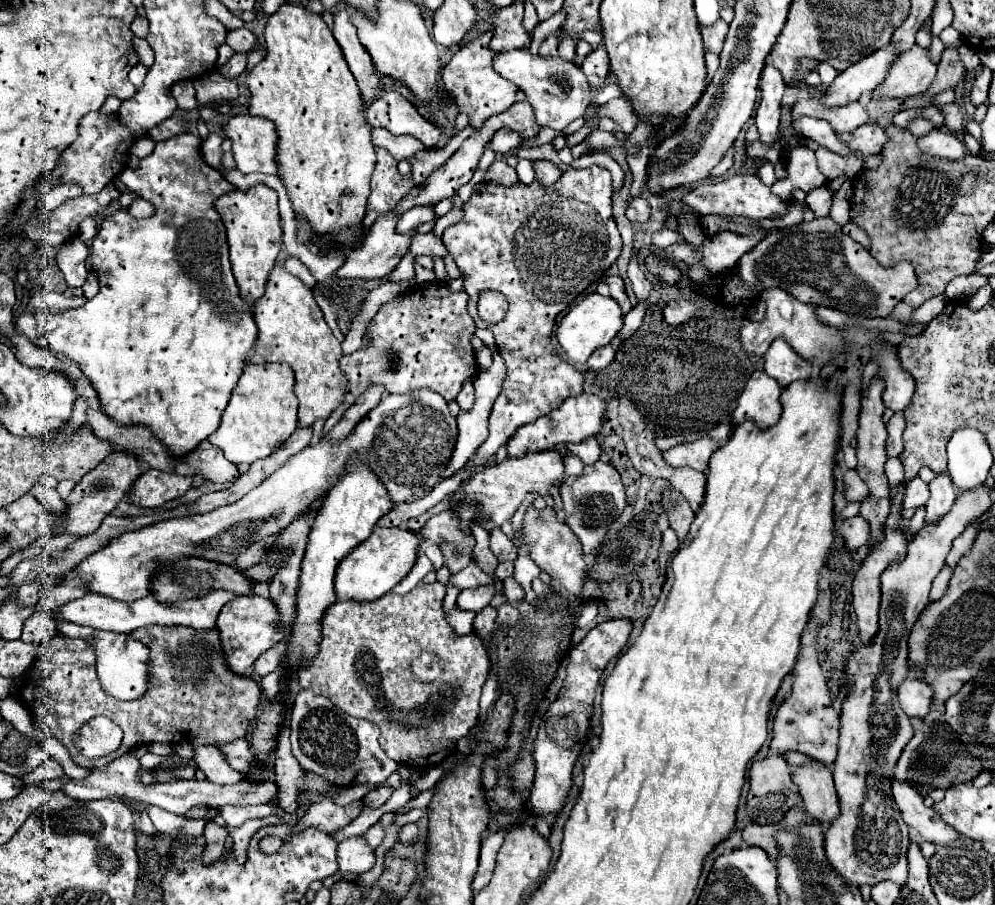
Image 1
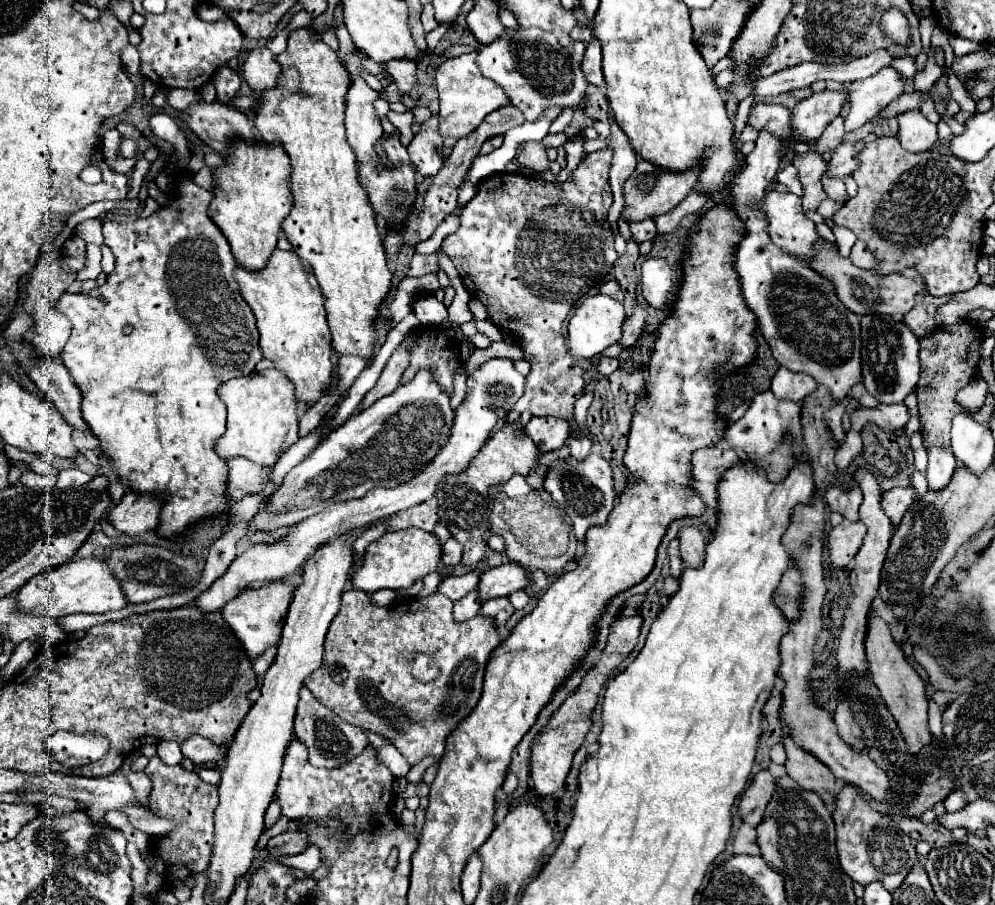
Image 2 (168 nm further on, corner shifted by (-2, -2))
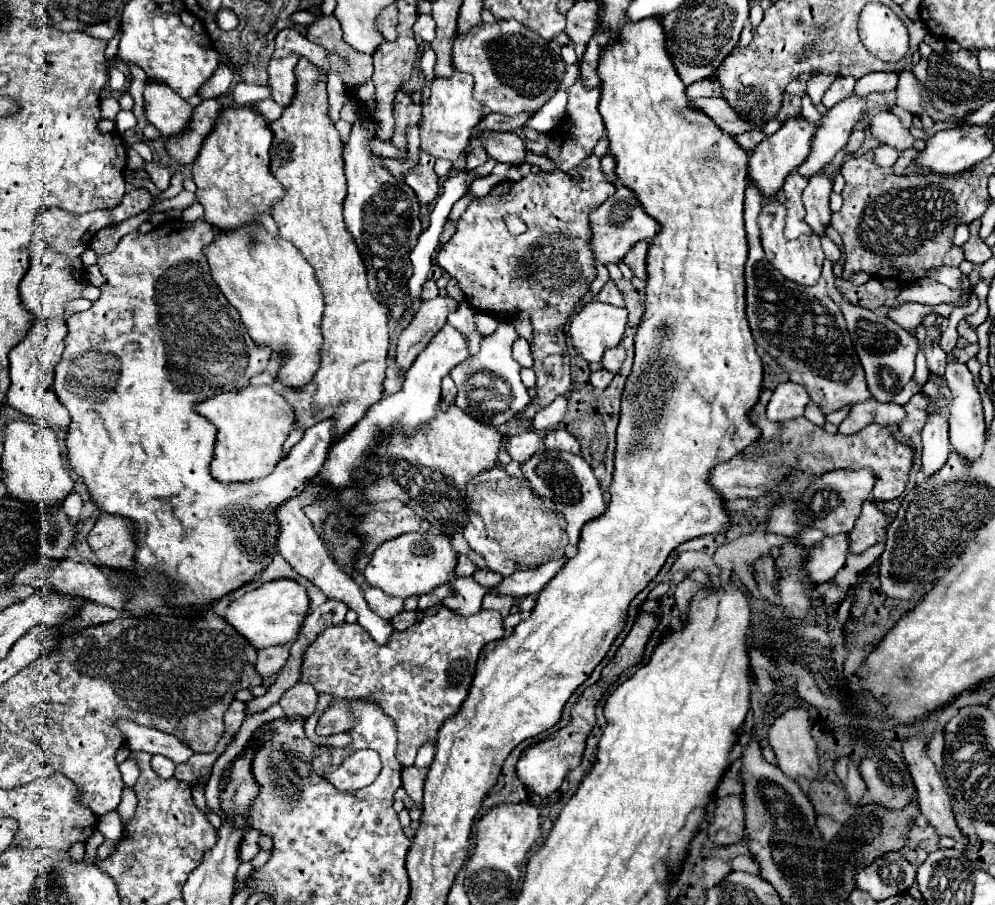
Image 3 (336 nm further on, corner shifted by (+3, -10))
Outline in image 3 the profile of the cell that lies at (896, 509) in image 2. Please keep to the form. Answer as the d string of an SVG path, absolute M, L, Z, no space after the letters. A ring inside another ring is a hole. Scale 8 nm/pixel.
M874 501L864 503L860 519L856 521L856 527L850 533L850 551L862 553L864 549L882 541L890 525L890 519L892 515L884 513Z

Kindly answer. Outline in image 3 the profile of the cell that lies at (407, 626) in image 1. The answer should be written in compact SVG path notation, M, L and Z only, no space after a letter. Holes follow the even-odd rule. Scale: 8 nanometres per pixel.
M440 607L440 611L430 617L422 617L406 631L394 631L386 645L378 645L372 641L368 631L360 627L358 623L340 623L334 627L328 627L318 635L318 639L306 649L304 661L302 661L302 677L300 683L308 683L316 689L318 695L330 695L330 705L324 709L324 713L318 719L316 733L318 735L336 735L342 731L348 731L354 727L356 719L348 707L350 701L358 699L374 699L378 707L394 721L396 733L398 733L398 751L396 757L402 767L412 767L418 749L424 743L436 743L436 733L442 727L446 719L458 713L462 707L470 683L474 679L476 661L482 651L482 647L490 641L498 641L504 637L502 627L502 615L498 611L480 611L472 617L456 615L454 611L448 611L446 607Z

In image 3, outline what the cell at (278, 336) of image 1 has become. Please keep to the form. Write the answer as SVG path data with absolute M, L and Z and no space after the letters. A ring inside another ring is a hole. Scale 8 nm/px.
M262 225L220 231L204 253L212 277L230 305L238 309L250 337L256 345L276 353L278 361L274 375L278 387L306 387L320 367L320 351L324 343L320 321L326 305L314 267L292 243L272 237Z

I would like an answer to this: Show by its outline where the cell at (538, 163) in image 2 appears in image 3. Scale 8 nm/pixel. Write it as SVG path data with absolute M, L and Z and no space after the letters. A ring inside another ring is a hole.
M500 133L500 135L484 135L482 147L488 155L500 163L522 165L526 161L528 149L526 143L516 133Z

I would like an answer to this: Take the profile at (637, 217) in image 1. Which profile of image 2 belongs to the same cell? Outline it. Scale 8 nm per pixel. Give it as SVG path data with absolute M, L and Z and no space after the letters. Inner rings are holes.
M645 219L641 223L631 223L631 235L637 243L651 241L657 235L657 227L655 227L653 219Z

